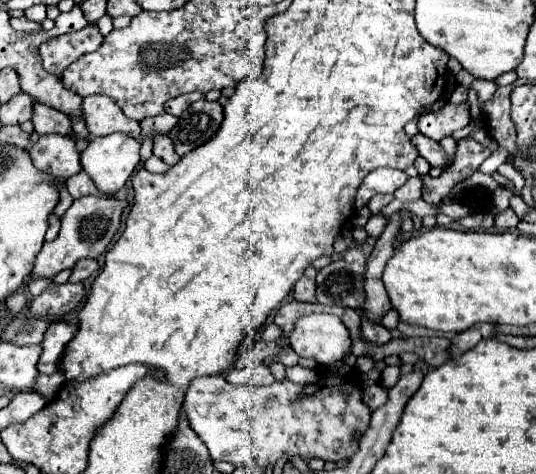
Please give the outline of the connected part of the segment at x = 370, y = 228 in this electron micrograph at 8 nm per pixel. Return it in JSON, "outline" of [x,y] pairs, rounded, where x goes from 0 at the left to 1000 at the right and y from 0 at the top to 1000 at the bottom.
{"outline":[[[698,454],[698,458],[690,458],[690,466],[683,470],[683,492],[687,492],[687,500],[705,500],[713,487],[716,487],[716,479],[720,479],[720,466],[724,466],[724,458],[716,458],[716,454]]]}

